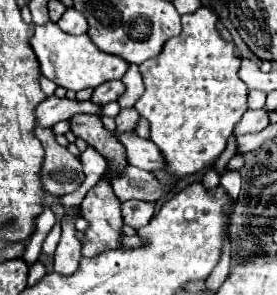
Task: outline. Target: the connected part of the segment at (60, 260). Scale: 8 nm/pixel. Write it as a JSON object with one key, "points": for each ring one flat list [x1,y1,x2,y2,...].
{"points":[[75,207,69,213,65,213,63,219,61,219,63,235,61,235,61,241,59,241,57,251,55,251,55,271,57,273,73,275,77,271,77,267,79,267,81,241,75,235,77,233,75,223,77,223,79,217,81,217,81,211,79,211,79,207]]}

